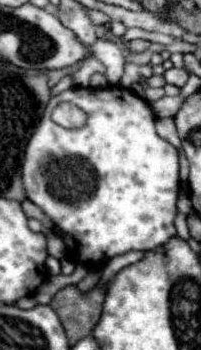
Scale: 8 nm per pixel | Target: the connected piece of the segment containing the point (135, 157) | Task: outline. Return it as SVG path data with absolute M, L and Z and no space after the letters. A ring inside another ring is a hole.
M77 86L51 98L35 134L27 142L23 186L27 198L53 222L55 232L67 246L69 258L87 266L95 266L131 250L153 250L163 246L175 234L173 218L177 214L179 154L169 142L157 136L155 116L151 114L149 104L135 92L121 86L107 86L101 90ZM59 102L79 106L87 112L89 122L79 130L65 130L57 126L51 120L51 112Z

